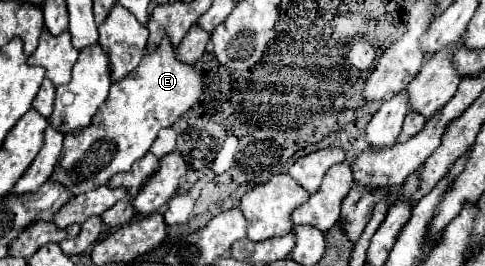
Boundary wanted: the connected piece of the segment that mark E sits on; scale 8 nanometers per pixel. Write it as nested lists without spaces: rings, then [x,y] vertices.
[[[163,37],[161,45],[143,57],[143,65],[139,65],[137,71],[127,75],[123,83],[111,85],[109,97],[91,123],[65,137],[63,155],[51,179],[61,181],[73,191],[73,195],[107,185],[115,173],[131,171],[131,165],[149,151],[157,131],[171,127],[193,103],[199,101],[201,93],[203,79],[195,65],[179,61],[173,43]]]

